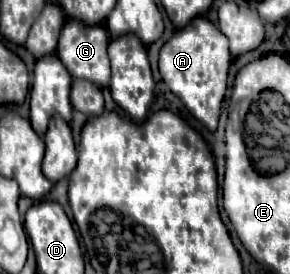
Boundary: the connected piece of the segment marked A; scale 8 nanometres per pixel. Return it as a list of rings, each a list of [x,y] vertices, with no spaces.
[[[196,17],[196,21],[190,21],[184,29],[176,31],[170,41],[160,51],[158,69],[162,75],[162,81],[168,85],[168,89],[182,99],[186,109],[208,129],[216,131],[222,101],[226,95],[226,83],[228,83],[228,71],[230,71],[230,57],[228,39],[220,29],[210,23],[204,17]]]

